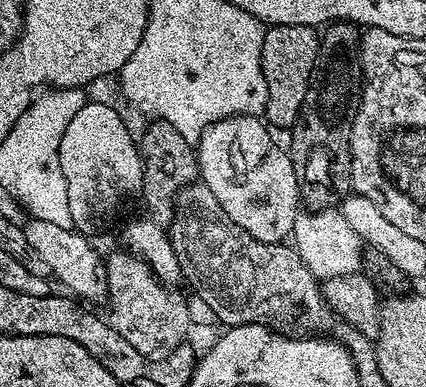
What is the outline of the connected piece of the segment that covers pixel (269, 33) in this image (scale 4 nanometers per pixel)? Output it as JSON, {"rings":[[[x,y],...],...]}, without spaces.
{"rings":[[[273,24],[264,31],[261,50],[261,70],[267,83],[265,120],[272,129],[295,127],[301,102],[315,75],[315,59],[319,56],[320,33],[310,24]]]}

